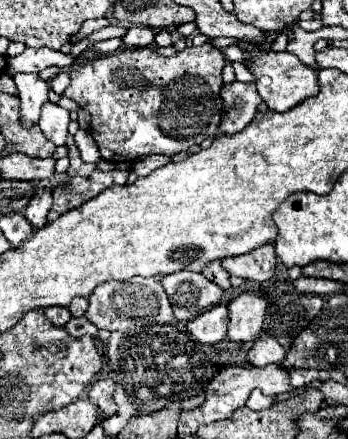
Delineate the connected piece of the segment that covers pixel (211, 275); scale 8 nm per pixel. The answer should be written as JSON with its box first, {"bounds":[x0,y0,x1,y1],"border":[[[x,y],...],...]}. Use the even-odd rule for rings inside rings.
{"bounds":[201,260,231,290],"border":[[[217,260],[217,262],[207,264],[207,266],[201,270],[201,274],[203,274],[205,278],[209,278],[211,282],[215,282],[217,286],[221,286],[223,290],[229,290],[229,288],[231,288],[229,272],[225,272],[225,268],[221,266],[221,262],[219,262],[219,260]]]}

